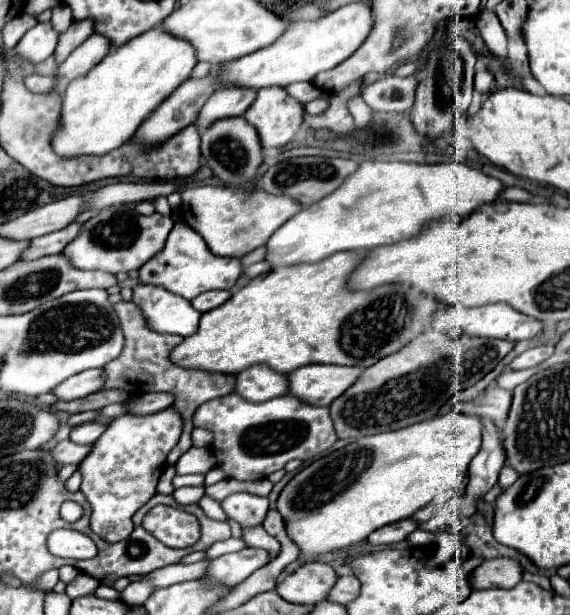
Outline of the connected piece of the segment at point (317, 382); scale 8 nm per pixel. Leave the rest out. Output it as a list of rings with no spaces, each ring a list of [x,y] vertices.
[[[306,365],[288,375],[290,393],[312,405],[330,405],[360,377],[360,373],[360,367]]]

